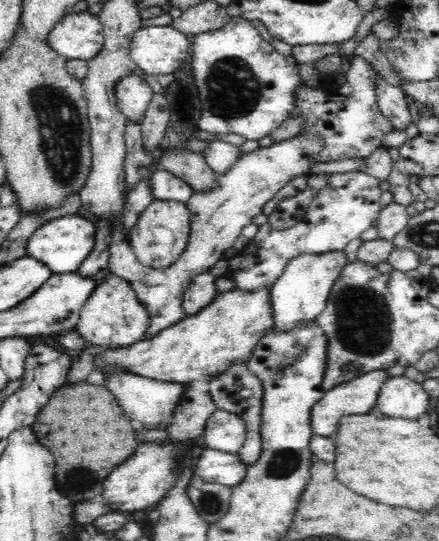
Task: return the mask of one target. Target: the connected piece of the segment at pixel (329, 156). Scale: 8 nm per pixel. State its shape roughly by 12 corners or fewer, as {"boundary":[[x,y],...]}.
{"boundary":[[349,62],[295,89],[290,116],[316,134],[316,162],[367,158],[394,131],[375,70]]}

